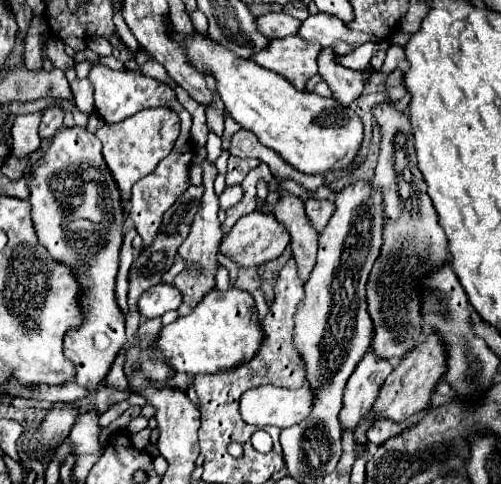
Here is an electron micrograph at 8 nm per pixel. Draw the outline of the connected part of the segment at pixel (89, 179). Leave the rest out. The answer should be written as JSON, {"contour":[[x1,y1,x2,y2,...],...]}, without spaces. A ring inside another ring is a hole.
{"contour":[[71,126,63,128,53,136,53,142,49,144,47,152,31,166,31,178,29,178,29,202,31,202,31,218,39,236,39,242,49,250,49,254,61,262,73,268,79,284,81,284,81,298,79,306,83,312,83,324,79,330,71,330,65,336,65,356,75,364,75,382,79,386,85,386,89,394,93,394,101,380,107,376,117,352,125,344,125,316,119,310,115,302,115,276,119,270,119,250,121,250,121,240,123,240,123,222,125,222,125,210,121,206,121,196,117,190,117,184,113,182,111,172,105,166,105,160,101,156,101,142,95,134,91,134,85,126],[87,186,97,188,97,206,95,218,91,220,81,220,77,224,79,230,75,230,75,204,87,202]]}

